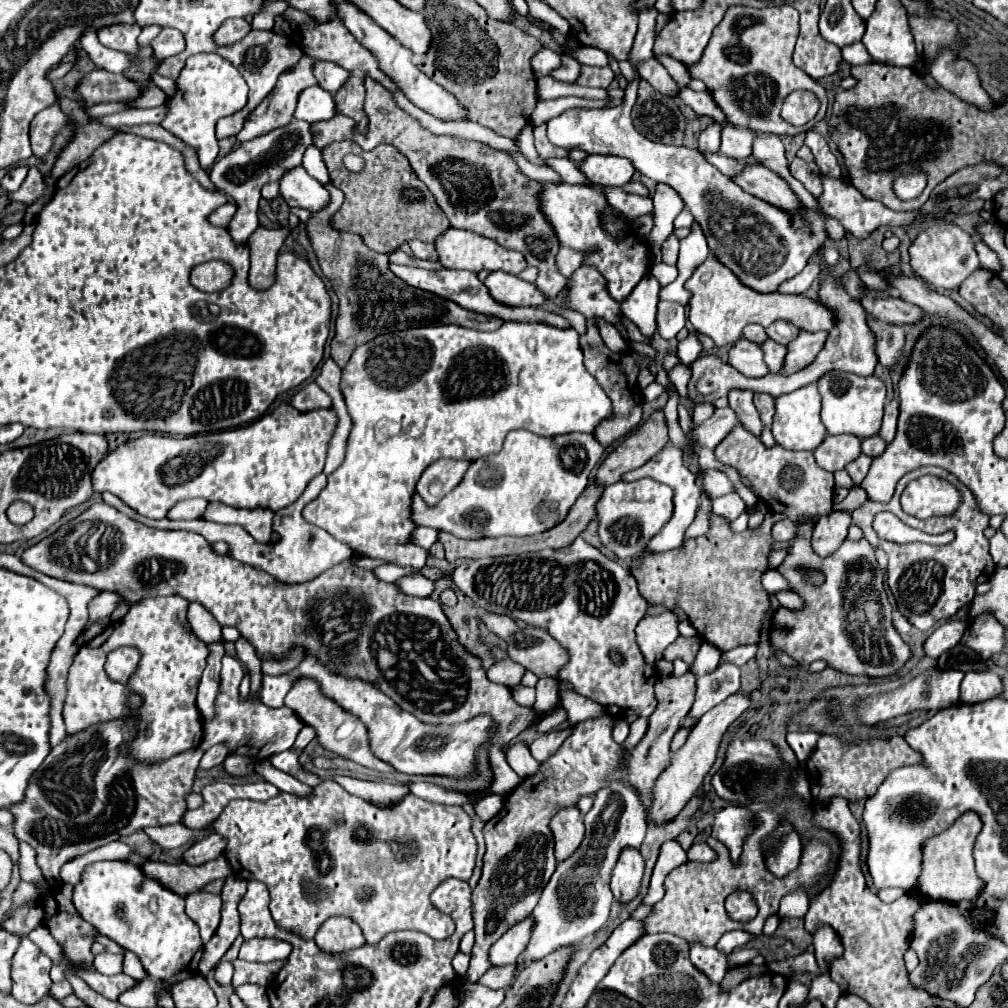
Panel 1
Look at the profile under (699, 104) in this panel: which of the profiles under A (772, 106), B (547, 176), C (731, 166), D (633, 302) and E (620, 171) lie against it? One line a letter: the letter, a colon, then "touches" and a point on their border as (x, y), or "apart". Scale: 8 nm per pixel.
A: touches (718, 106)
B: apart
C: apart
D: apart
E: apart

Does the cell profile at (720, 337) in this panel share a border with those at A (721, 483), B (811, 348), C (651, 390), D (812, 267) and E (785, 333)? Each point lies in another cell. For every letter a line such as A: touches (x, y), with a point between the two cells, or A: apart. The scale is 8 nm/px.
A: apart
B: touches (813, 331)
C: apart
D: touches (789, 293)
E: touches (784, 320)

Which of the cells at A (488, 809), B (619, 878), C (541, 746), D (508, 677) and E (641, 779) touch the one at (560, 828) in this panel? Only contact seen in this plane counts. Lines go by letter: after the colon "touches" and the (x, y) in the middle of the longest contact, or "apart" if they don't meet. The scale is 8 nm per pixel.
A: apart
B: apart
C: apart
D: apart
E: apart

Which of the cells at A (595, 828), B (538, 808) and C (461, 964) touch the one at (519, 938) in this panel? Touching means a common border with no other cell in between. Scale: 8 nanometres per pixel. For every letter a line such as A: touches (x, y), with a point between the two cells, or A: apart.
A: touches (528, 940)
B: touches (500, 937)
C: apart

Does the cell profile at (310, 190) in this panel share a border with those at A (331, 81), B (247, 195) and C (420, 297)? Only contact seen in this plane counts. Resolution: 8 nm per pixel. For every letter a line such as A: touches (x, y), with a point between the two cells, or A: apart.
A: apart
B: touches (289, 169)
C: touches (327, 202)

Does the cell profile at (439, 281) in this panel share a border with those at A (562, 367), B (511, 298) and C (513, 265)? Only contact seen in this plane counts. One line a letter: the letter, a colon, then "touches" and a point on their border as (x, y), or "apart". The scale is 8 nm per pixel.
A: touches (538, 320)
B: touches (502, 303)
C: touches (460, 268)

